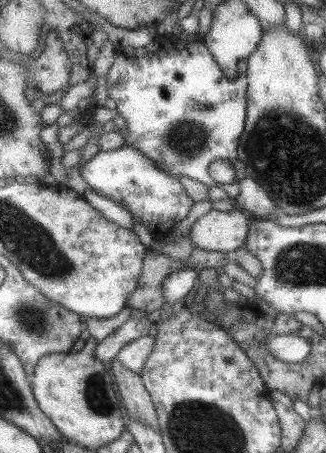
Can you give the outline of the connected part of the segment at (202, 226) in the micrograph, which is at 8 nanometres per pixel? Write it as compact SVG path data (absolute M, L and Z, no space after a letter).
M211 208L190 226L189 238L194 247L231 253L244 245L251 220L243 209L217 211Z

